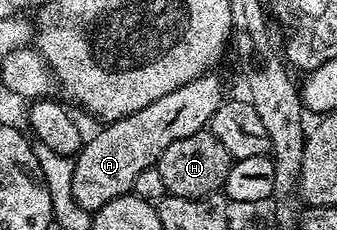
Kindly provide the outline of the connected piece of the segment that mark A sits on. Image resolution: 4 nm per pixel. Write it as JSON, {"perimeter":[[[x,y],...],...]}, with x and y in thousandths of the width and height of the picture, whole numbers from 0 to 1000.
{"perimeter":[[[608,322],[552,357],[552,374],[528,374],[528,391],[504,391],[504,409],[481,409],[469,443],[445,443],[445,461],[398,496],[312,535],[309,561],[276,609],[270,596],[217,691],[220,878],[261,926],[279,930],[294,904],[315,896],[315,878],[338,878],[338,861],[383,848],[398,787],[409,778],[409,757],[421,757],[421,739],[454,726],[481,652],[504,635],[504,617],[528,617],[528,600],[564,600],[564,583],[602,574],[626,543],[635,478],[647,478],[668,417],[665,383],[653,370],[641,322]]]}

